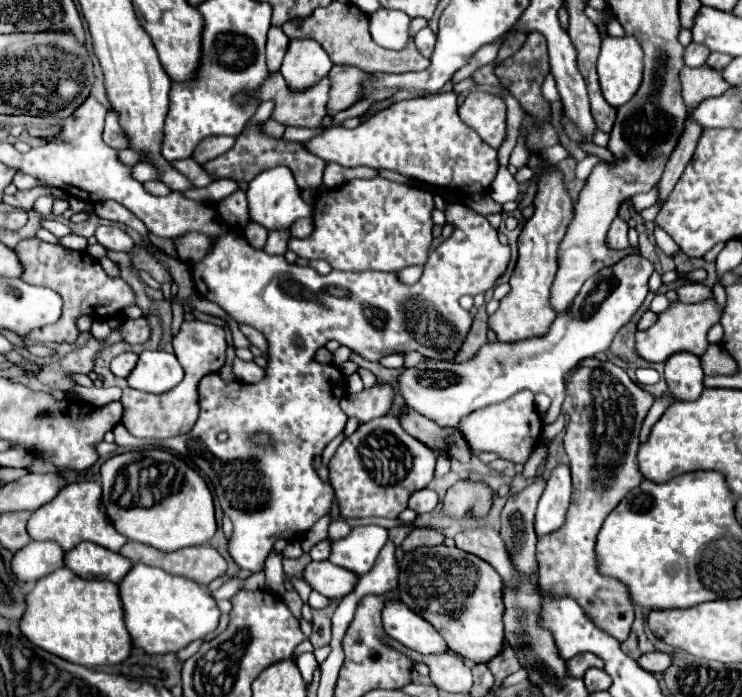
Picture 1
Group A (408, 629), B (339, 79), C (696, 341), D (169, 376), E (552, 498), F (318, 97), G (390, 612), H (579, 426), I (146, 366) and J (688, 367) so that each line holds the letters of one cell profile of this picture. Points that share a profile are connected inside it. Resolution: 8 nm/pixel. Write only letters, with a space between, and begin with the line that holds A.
A G
B
C
D I
E
F
H
J

